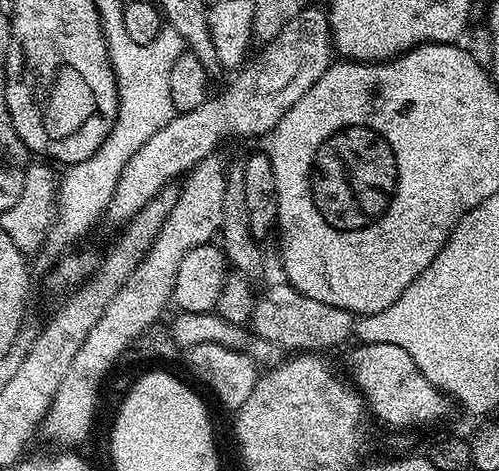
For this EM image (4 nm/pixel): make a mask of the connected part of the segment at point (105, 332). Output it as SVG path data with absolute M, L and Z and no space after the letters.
M217 154L209 155L204 161L196 164L185 176L182 181L184 183L181 182L180 185L176 206L172 209L172 213L168 213L168 221L164 221L160 233L156 233L156 241L152 241L150 252L142 258L130 280L120 289L120 293L116 293L116 297L112 297L108 309L104 309L104 313L100 317L100 321L96 321L96 325L92 325L92 333L88 333L88 337L84 337L84 345L80 345L80 353L76 353L76 357L72 357L72 365L68 365L68 373L64 377L64 381L60 381L60 389L44 420L44 435L46 431L47 437L52 442L82 443L89 437L90 426L94 423L94 410L98 407L98 390L102 387L102 378L113 369L114 362L121 355L123 358L129 352L130 348L134 346L135 339L139 339L145 331L151 330L157 324L154 322L161 317L166 303L168 307L171 302L172 292L176 285L176 269L180 269L180 261L184 261L184 253L211 242L221 232L227 164L221 163L218 158Z

